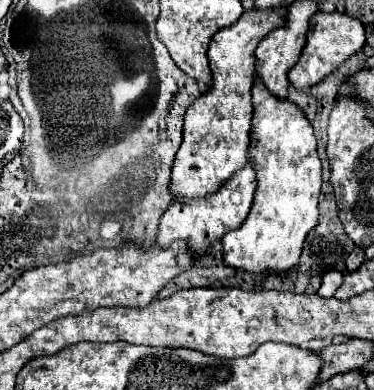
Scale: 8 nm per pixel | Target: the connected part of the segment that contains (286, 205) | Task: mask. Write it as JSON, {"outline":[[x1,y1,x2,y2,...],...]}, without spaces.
{"outline":[[260,80,252,86,252,102,254,102,254,132,252,144,248,150,248,158,252,160,256,174,258,174,258,188,254,194,252,210,244,224,234,232,224,234,222,248,224,248,224,264,230,268,240,268,246,272,288,272,300,260,302,246,310,230,318,224,318,196,322,188,322,164,316,152,316,138,312,132,312,124,306,120,302,110,292,104,290,100,278,100,276,96,268,94]]}

